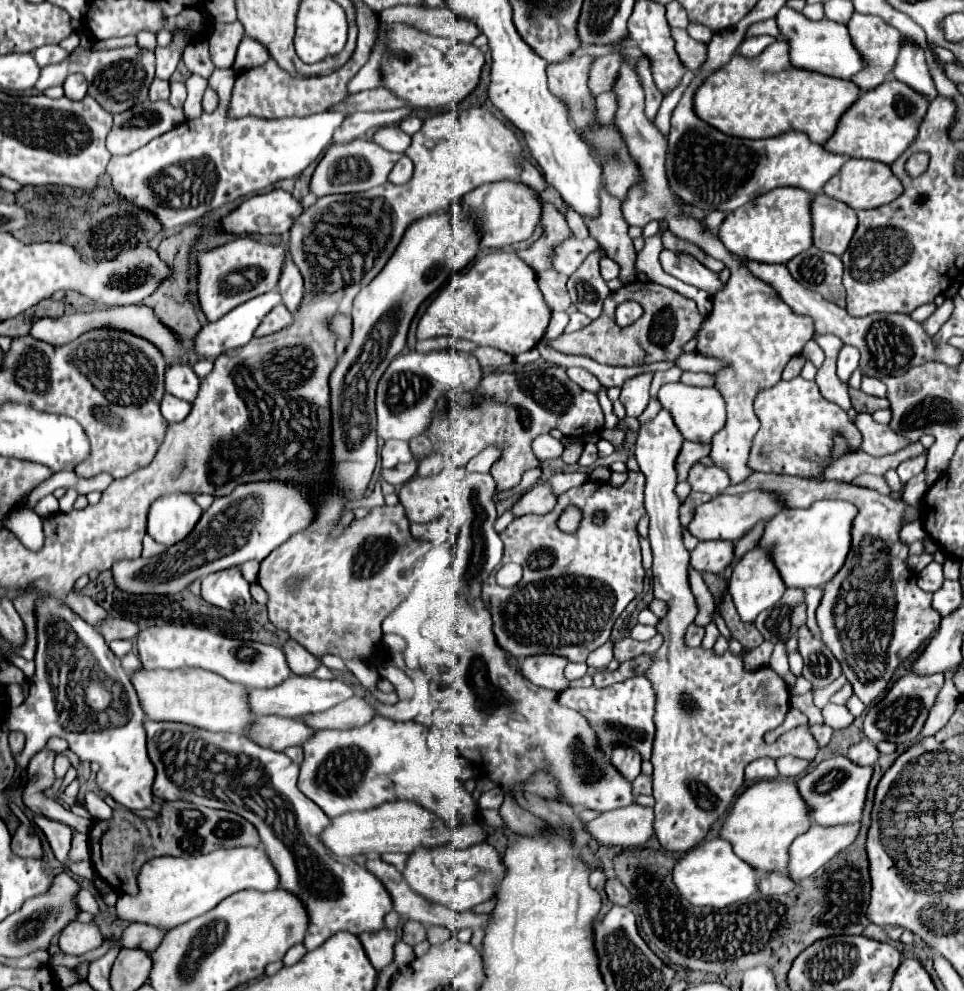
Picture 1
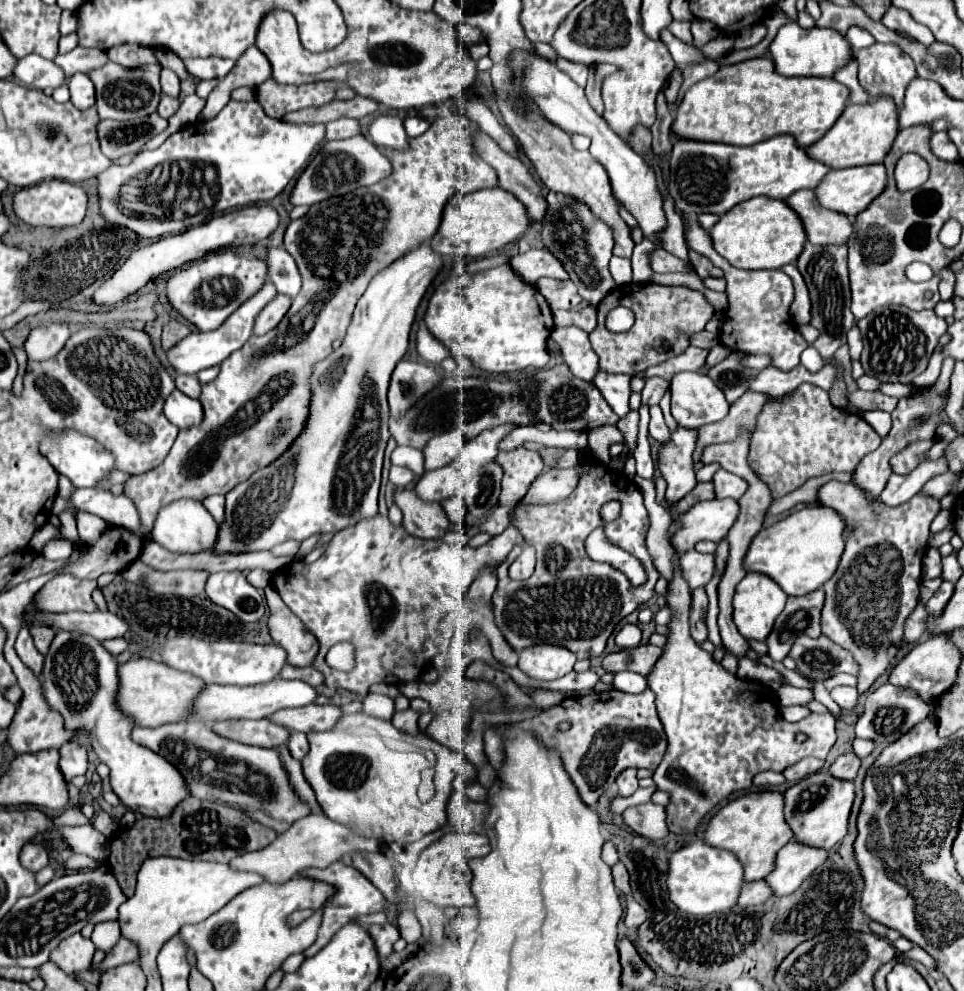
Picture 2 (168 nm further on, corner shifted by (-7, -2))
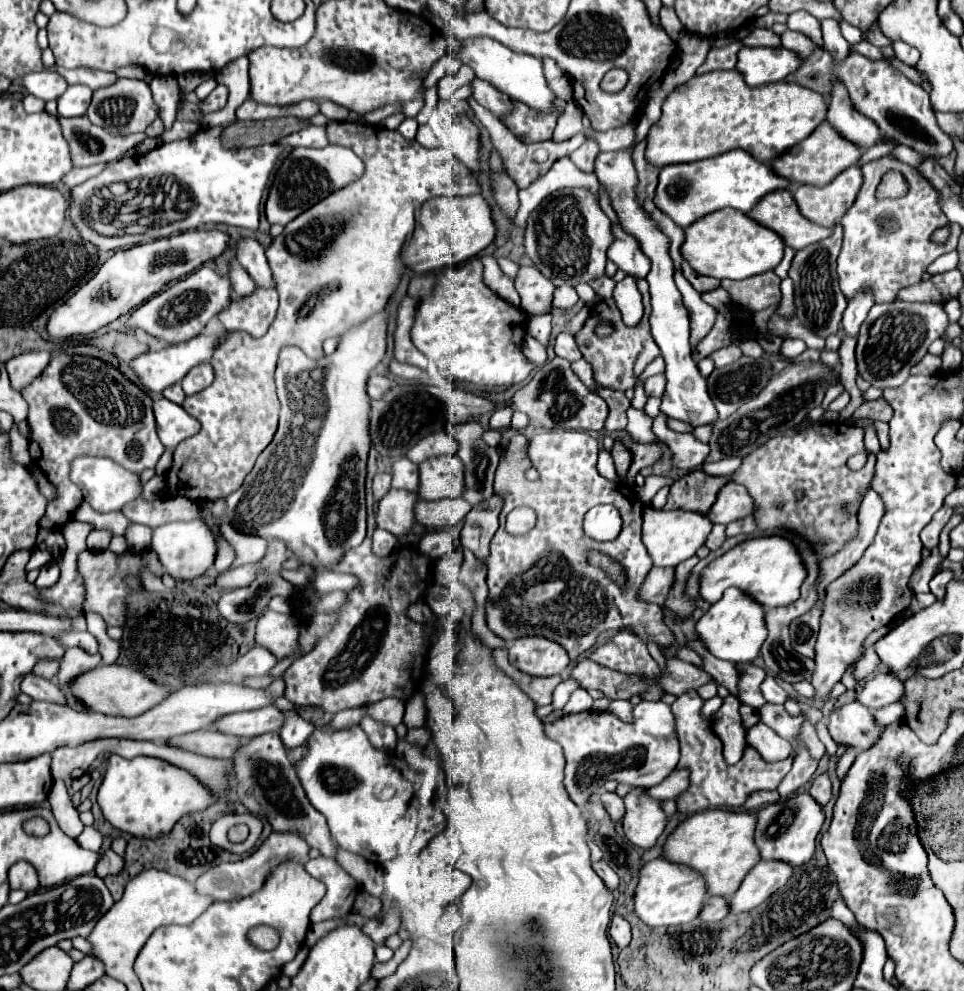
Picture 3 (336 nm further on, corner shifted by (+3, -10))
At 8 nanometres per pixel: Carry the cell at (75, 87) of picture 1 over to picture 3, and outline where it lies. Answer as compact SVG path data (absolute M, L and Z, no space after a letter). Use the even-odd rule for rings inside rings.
M69 86L65 90L63 96L57 98L57 104L59 104L59 116L65 116L65 118L73 118L73 116L85 116L87 112L87 106L91 102L91 94L93 90L87 88L87 86Z

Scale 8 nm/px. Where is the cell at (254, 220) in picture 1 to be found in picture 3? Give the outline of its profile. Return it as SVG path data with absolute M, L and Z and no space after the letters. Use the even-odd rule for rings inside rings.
M191 230L183 234L175 234L169 238L159 238L149 244L133 246L123 252L115 252L99 272L67 300L67 304L59 306L47 324L49 336L55 338L71 338L71 336L89 336L99 328L111 324L119 316L135 310L145 304L153 294L159 294L169 282L183 278L197 270L201 264L219 258L229 248L229 234L221 230Z

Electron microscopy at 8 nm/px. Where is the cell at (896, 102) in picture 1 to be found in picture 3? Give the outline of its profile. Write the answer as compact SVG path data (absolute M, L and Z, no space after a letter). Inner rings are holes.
M827 122L819 124L819 128L803 140L803 144L795 144L795 148L789 148L779 160L773 160L775 172L781 176L787 176L789 180L795 180L795 184L811 184L811 186L825 186L835 176L839 176L843 170L859 164L859 158L863 154L863 148L847 140L843 134L835 132L835 128Z

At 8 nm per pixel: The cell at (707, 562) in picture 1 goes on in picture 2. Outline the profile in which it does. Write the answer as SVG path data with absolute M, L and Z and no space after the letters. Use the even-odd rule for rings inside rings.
M695 550L681 554L677 564L679 564L679 570L683 574L683 580L689 584L691 590L705 586L715 572L715 556L699 554Z

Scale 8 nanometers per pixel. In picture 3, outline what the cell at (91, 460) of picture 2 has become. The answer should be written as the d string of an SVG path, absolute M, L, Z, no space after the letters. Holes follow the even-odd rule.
M77 456L71 462L71 470L69 470L69 478L75 486L81 488L83 492L83 500L91 504L93 510L97 512L113 512L113 510L121 510L123 504L135 500L141 494L141 486L139 486L139 476L125 470L123 466L115 464L113 460L101 458L101 456Z

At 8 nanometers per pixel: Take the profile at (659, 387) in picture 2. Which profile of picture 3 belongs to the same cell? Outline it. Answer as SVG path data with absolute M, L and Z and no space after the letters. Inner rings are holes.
M657 374L657 376L647 378L643 386L645 386L645 394L647 394L647 396L661 398L661 396L663 396L663 390L665 390L665 380L663 380L663 374Z

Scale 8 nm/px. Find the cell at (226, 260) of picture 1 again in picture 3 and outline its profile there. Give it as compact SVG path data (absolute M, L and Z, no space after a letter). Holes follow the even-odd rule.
M201 266L199 270L177 280L173 286L169 286L167 290L159 292L151 300L147 300L143 306L139 306L129 318L129 324L169 344L185 342L197 336L213 316L217 316L221 310L229 306L231 292L233 288L227 276L221 276L211 266Z

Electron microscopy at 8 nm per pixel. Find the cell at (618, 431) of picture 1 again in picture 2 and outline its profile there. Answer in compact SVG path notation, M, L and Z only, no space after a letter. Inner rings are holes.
M631 410L625 418L621 418L617 422L617 428L623 432L625 436L625 448L627 450L635 450L637 444L637 422L639 422L639 414L637 410Z

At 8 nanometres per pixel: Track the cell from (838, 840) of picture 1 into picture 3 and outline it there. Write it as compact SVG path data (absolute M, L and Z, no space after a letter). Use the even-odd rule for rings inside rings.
M759 860L745 876L739 892L731 896L731 914L747 912L763 904L793 876L795 866L783 860Z

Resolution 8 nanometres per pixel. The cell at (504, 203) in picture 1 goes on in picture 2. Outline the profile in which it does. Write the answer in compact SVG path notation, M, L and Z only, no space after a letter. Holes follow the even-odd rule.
M487 188L471 194L455 194L445 206L439 230L431 241L433 251L442 256L483 258L505 248L527 232L529 220L525 206L503 188ZM451 242L451 244L449 244Z

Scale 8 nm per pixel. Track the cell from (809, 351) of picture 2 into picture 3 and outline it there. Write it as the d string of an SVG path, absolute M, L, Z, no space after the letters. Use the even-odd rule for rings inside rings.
M787 338L781 346L781 354L787 356L787 358L797 358L801 352L805 351L807 346L803 340L793 340L793 338Z

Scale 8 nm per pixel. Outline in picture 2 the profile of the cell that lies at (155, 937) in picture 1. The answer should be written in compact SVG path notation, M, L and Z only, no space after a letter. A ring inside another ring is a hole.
M121 938L121 940L105 954L105 958L103 958L99 964L91 964L91 968L93 968L93 970L99 970L99 972L105 972L105 970L109 970L109 968L135 962L137 958L139 958L137 946L135 946L133 942Z

